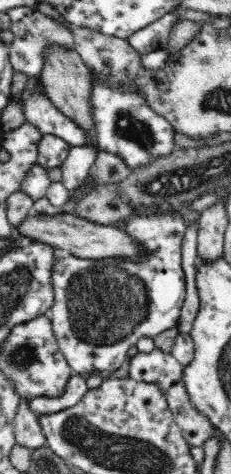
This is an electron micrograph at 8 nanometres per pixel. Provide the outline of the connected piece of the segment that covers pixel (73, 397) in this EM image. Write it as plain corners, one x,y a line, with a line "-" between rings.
73,375
65,387
63,397
59,399
49,399
49,397
35,397
29,401
29,411
33,411
37,417
41,415
53,415
59,411
65,411
73,405
77,405
83,395
87,395
89,387
87,387
87,379
85,375

